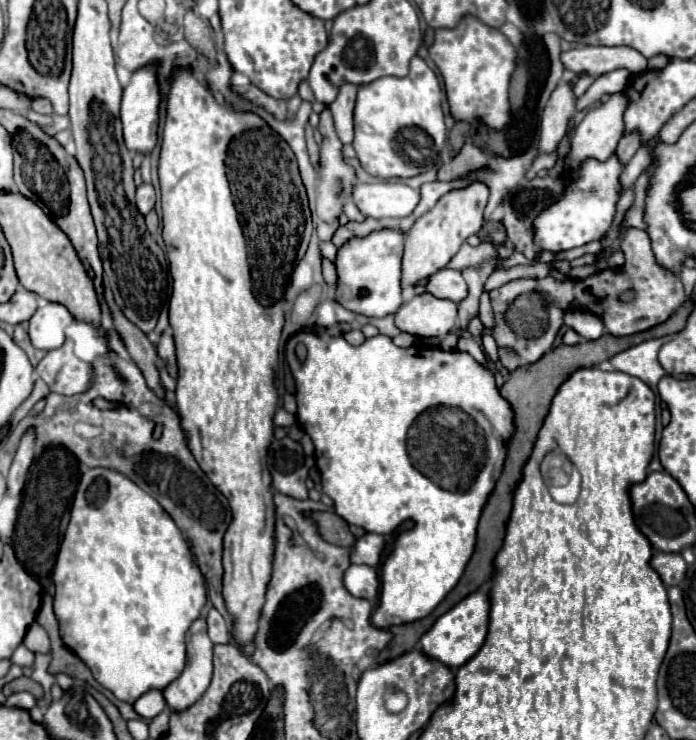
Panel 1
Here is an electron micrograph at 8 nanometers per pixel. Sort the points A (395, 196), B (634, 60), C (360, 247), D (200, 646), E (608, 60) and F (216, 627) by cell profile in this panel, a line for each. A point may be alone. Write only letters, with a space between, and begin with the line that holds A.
A
B E
C
D
F

